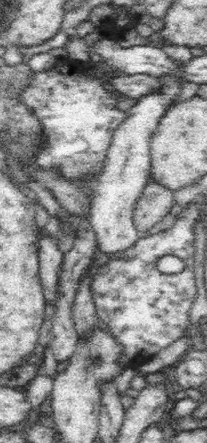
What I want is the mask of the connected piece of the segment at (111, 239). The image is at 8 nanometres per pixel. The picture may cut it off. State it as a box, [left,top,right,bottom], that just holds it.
[90,76,182,254]

